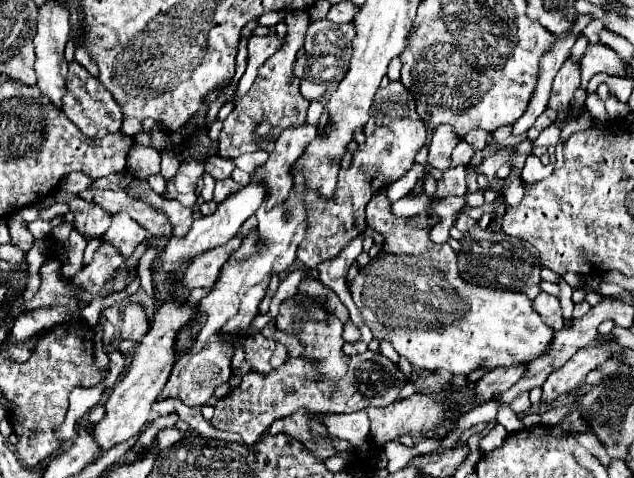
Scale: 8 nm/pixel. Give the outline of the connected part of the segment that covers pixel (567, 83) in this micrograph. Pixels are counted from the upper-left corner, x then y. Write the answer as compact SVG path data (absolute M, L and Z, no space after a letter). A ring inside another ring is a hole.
M567 57L565 63L561 65L555 81L553 81L553 91L549 99L549 107L555 111L565 111L571 105L575 89L581 85L581 67L579 61L573 57Z

